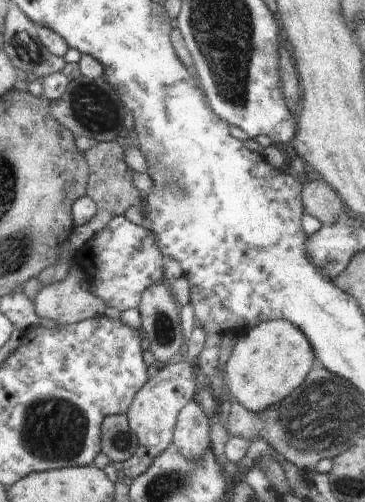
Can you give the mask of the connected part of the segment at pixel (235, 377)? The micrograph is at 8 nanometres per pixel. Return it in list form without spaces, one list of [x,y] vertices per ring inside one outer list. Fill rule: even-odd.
[[[287,320],[262,322],[254,328],[250,328],[244,336],[238,336],[225,368],[224,380],[227,397],[236,400],[250,412],[262,412],[266,408],[280,403],[292,392],[296,392],[302,382],[306,380],[308,373],[316,362],[317,358],[312,345],[308,342],[306,336],[302,334],[300,328],[296,328],[294,324],[290,324]]]

